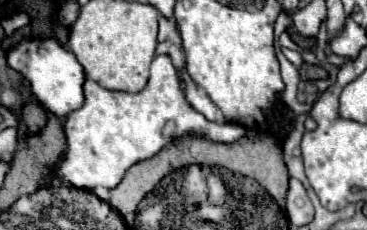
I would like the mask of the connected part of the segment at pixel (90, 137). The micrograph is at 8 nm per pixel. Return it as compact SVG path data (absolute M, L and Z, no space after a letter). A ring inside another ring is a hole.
M168 55L154 57L150 65L150 79L140 93L110 91L86 77L84 105L66 117L64 133L68 151L56 173L80 189L106 187L112 189L120 183L126 169L134 163L154 157L170 141L188 135L202 135L214 143L234 143L244 135L244 129L234 123L212 123L198 113L186 99L176 67ZM172 125L172 131L166 131Z

